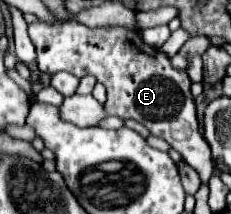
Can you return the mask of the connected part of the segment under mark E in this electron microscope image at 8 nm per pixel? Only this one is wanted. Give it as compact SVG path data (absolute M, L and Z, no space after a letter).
M33 22L29 24L29 38L37 50L37 66L41 72L45 74L55 74L55 72L71 72L75 76L95 76L97 82L101 82L107 88L107 100L105 108L109 116L119 116L123 120L131 118L131 120L141 120L143 126L149 128L149 132L157 138L163 138L171 144L173 150L177 150L183 160L197 170L197 174L201 176L203 184L209 182L211 174L213 174L213 158L211 158L211 148L207 144L207 140L203 138L201 130L199 130L199 120L197 120L197 106L195 106L195 98L191 94L191 80L187 76L187 72L173 68L169 56L151 46L145 44L141 34L133 28L125 28L125 26L101 26L101 28L87 28L83 24L75 24L75 22Z

